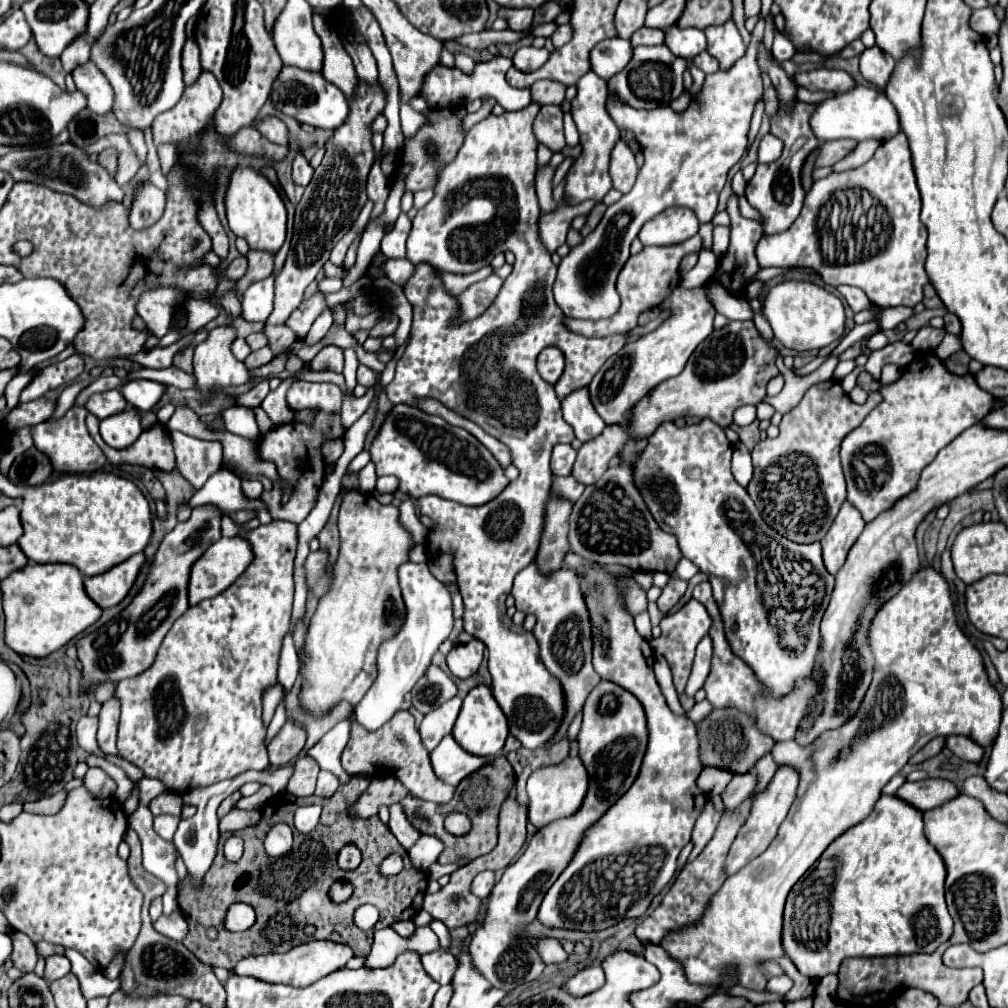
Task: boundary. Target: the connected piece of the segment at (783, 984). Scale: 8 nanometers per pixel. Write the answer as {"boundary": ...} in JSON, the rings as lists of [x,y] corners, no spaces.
{"boundary":[[[783,975],[783,977],[771,977],[769,983],[767,983],[767,989],[773,991],[773,993],[787,993],[791,987],[793,987],[793,981],[787,975]]]}

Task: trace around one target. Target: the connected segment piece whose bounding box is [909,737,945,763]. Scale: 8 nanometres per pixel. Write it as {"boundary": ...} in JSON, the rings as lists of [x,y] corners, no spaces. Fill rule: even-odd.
{"boundary":[[[935,737],[935,739],[931,739],[931,741],[919,751],[919,753],[913,757],[913,761],[909,761],[909,763],[921,763],[921,761],[937,755],[943,747],[945,747],[945,737]]]}

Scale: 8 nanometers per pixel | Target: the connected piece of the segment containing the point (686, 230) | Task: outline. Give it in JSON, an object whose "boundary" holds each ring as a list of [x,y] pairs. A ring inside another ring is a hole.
{"boundary":[[[671,207],[661,215],[647,221],[641,231],[639,239],[643,245],[677,245],[687,241],[689,237],[697,235],[699,221],[687,207]]]}

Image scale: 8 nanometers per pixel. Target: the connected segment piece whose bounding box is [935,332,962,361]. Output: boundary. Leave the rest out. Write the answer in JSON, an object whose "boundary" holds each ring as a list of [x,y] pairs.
{"boundary":[[[946,333],[942,342],[935,349],[935,354],[941,359],[946,360],[951,354],[962,349],[960,336]]]}

